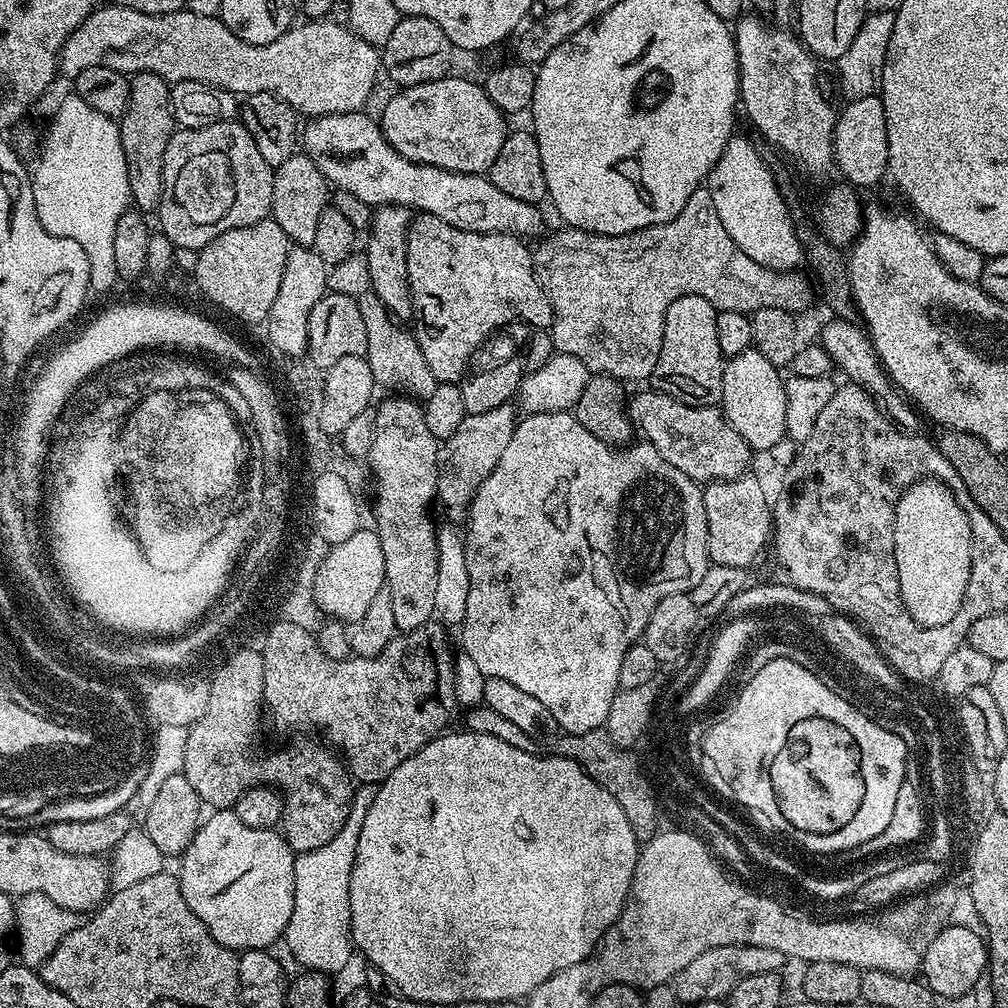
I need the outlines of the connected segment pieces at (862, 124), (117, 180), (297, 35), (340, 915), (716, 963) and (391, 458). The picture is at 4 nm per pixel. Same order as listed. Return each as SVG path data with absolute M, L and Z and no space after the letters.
M879 95L848 100L845 105L839 109L832 135L834 168L853 189L872 188L888 172L886 110Z
M69 94L57 106L56 113L48 124L48 133L43 133L39 152L40 161L37 162L36 169L31 169L30 175L34 206L38 210L42 226L58 238L70 238L78 242L78 246L86 250L86 258L90 258L89 289L93 293L110 291L118 284L114 266L114 230L118 230L118 222L124 219L133 203L130 183L127 182L126 158L123 154L119 123L113 117L94 110L78 95Z
M112 2L103 8L97 7L66 38L60 47L58 72L61 77L76 77L91 67L109 67L123 74L153 72L162 79L177 84L183 80L202 82L241 97L254 94L270 94L286 101L301 117L315 118L330 114L358 112L372 96L376 88L376 75L382 72L382 56L377 45L361 39L356 32L343 23L335 24L335 19L325 18L311 22L297 23L289 28L282 38L269 44L251 44L242 42L230 26L226 26L215 16L203 16L191 10L151 16L138 10L130 10L118 2Z
M360 784L352 797L348 821L318 850L301 852L294 862L294 910L282 940L288 943L288 952L309 972L333 974L340 972L354 957L352 923L350 922L350 874L358 854L358 834L366 822L366 810L374 803L377 785Z
M718 946L706 950L706 954L698 954L686 970L682 970L674 981L674 991L681 1005L698 1006L707 1000L723 1001L742 982L742 978L751 978L753 974L780 972L786 964L786 957L778 950L766 950L766 946Z
M393 395L390 399L393 400L384 400L381 404L377 403L375 405L376 409L376 425L374 426L374 446L370 446L370 454L366 457L366 464L369 464L372 467L372 472L376 475L376 524L374 523L374 531L378 534L378 542L382 542L382 558L386 562L386 570L384 571L384 583L387 588L390 590L390 603L394 606L394 622L396 623L397 633L403 634L405 632L413 632L418 630L422 625L429 623L433 619L436 607L434 606L434 590L438 590L438 562L440 561L440 551L438 550L438 542L436 541L436 534L438 531L438 524L435 524L432 521L432 504L434 508L434 501L436 500L436 483L438 482L438 466L436 465L436 455L440 453L440 444L434 438L434 434L430 434L430 429L426 427L426 418L424 417L423 407L417 403L414 399L405 398L403 395Z

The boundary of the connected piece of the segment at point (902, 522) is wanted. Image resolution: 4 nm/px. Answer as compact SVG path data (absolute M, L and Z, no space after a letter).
M925 477L911 484L900 496L898 506L895 507L894 556L898 568L899 592L912 620L923 628L937 628L950 622L961 609L966 586L969 585L972 535L969 516L962 510L962 506L959 506L953 492L943 481L935 477Z

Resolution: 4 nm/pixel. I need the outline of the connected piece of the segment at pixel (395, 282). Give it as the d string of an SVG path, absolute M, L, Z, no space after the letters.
M386 204L373 211L372 224L366 231L366 237L368 237L366 255L370 262L371 292L382 300L382 304L389 314L400 322L413 319L412 291L410 290L410 278L406 270L408 228L413 219L414 213L411 208L403 208L397 204Z

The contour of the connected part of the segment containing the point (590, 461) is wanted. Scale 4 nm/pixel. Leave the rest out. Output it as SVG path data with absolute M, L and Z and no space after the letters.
M571 411L525 415L510 434L510 443L506 450L502 450L498 466L494 466L490 478L478 486L468 507L464 553L466 570L470 574L470 594L466 597L466 618L458 628L460 640L464 643L462 652L475 661L487 678L502 678L513 686L519 686L525 694L538 698L538 702L546 706L551 723L557 724L564 734L586 734L607 725L610 706L621 689L618 674L622 658L626 658L626 650L643 637L646 622L650 622L650 614L654 614L654 606L658 606L662 598L670 598L670 594L691 593L692 588L698 586L702 574L706 574L710 563L706 506L701 485L682 474L682 470L670 466L670 462L666 462L652 444L636 443L613 446L602 442L602 438L594 438L586 426L578 423Z

